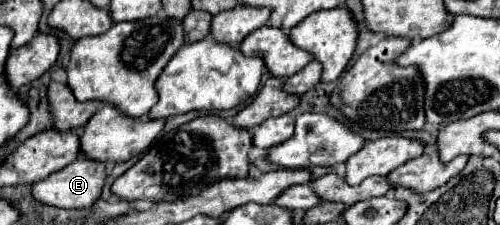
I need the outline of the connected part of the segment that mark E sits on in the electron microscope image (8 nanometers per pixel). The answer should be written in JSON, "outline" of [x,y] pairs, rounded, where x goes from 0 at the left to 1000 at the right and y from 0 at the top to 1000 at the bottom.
{"outline":[[[162,698],[70,813],[66,876],[82,902],[126,929],[182,920],[202,876],[210,796],[210,733],[186,733],[186,716],[170,716],[170,698]]]}

